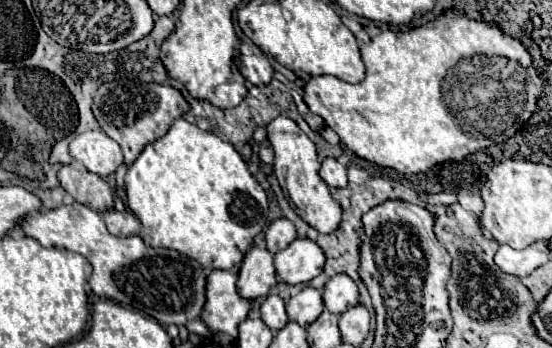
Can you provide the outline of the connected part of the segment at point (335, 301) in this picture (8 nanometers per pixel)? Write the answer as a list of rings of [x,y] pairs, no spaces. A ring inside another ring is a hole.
[[[333,275],[325,287],[323,287],[323,303],[327,307],[327,311],[339,315],[343,313],[347,307],[353,307],[359,303],[359,289],[355,285],[355,281],[345,275]]]

